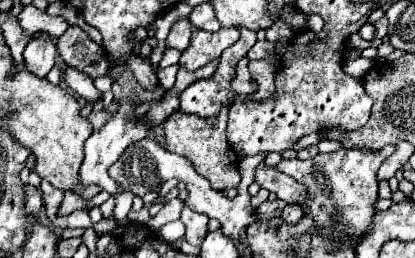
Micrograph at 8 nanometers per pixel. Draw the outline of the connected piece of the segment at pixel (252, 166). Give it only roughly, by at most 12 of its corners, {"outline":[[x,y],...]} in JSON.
{"outline":[[262,155],[244,157],[240,161],[240,185],[254,181],[256,167],[264,161]]}

